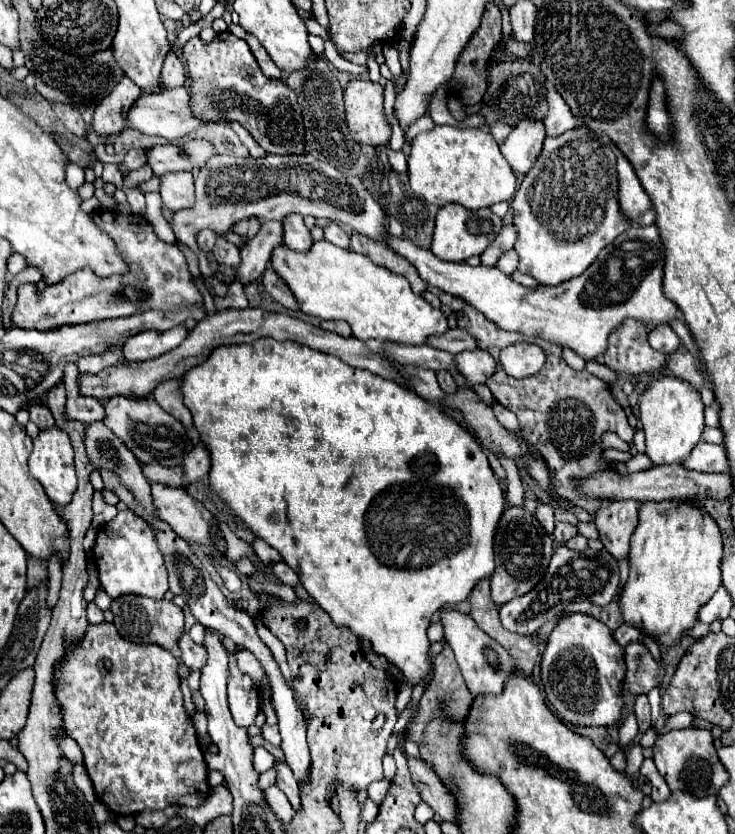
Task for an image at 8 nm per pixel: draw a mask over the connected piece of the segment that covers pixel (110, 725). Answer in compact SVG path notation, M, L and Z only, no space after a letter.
M102 622L102 624L88 624L88 632L84 634L84 640L80 640L80 648L76 648L76 652L72 652L72 656L68 656L68 664L64 664L64 666L60 664L60 668L56 668L56 676L52 680L52 686L56 688L56 700L60 700L62 728L82 748L84 766L86 766L88 776L94 784L96 798L102 800L112 812L134 814L134 812L142 812L142 810L162 810L166 806L192 806L192 808L196 808L206 800L206 796L210 792L210 786L206 782L208 768L204 762L204 754L200 750L192 720L188 720L188 714L184 712L184 706L182 706L180 676L178 676L180 664L182 664L182 660L172 656L172 652L168 652L166 648L160 648L158 644L132 644L116 632L114 624Z

